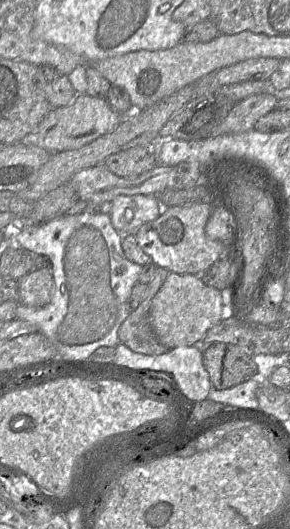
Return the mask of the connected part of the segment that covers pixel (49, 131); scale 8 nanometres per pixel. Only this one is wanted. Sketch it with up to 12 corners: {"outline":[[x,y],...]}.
{"outline":[[77,94],[20,143],[50,154],[81,148],[126,115]]}

